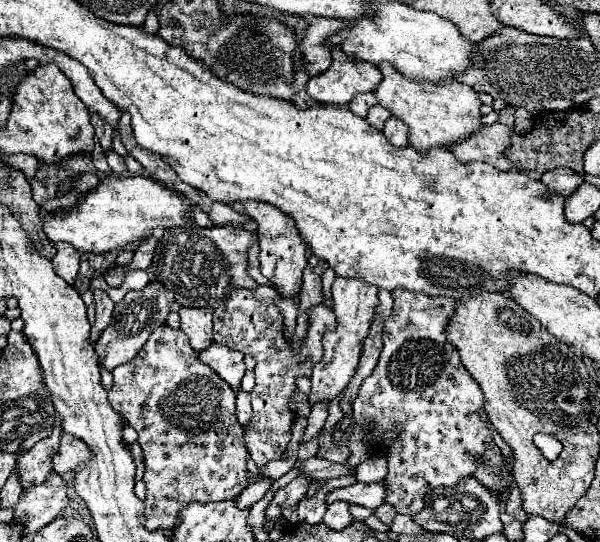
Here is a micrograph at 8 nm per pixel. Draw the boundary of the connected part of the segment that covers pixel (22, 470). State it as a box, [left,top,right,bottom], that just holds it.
[17,420,63,488]

